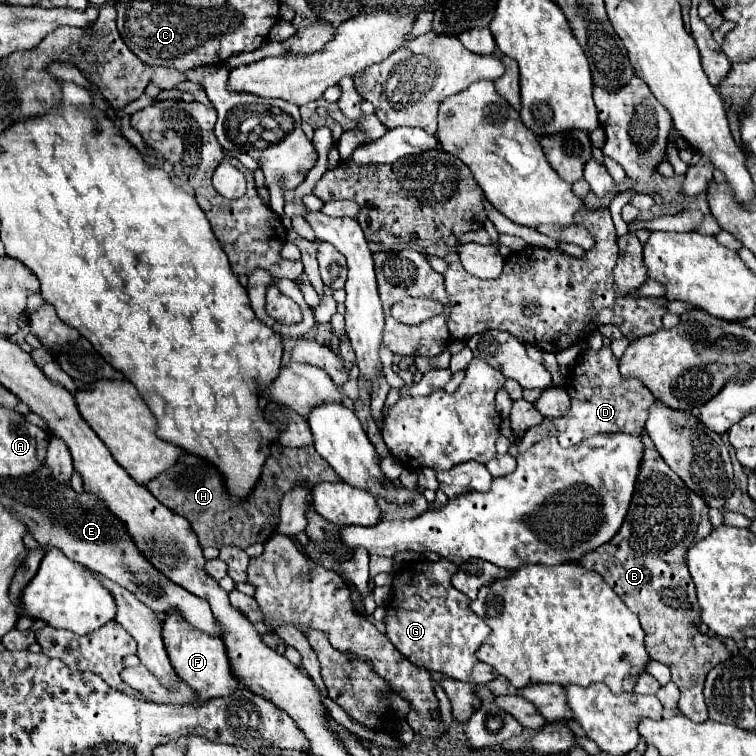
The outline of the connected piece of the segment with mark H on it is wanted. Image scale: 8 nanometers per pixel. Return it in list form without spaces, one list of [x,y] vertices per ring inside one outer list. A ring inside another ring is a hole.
[[[275,443],[271,445],[271,457],[263,467],[263,475],[257,487],[241,505],[235,505],[227,499],[227,489],[219,471],[209,461],[191,453],[183,453],[171,469],[145,483],[145,487],[159,503],[183,515],[191,523],[201,547],[221,549],[225,545],[235,545],[239,549],[245,549],[253,543],[265,543],[273,535],[273,530],[278,524],[281,497],[287,491],[291,491],[295,483],[307,483],[309,487],[313,487],[325,481],[339,482],[341,478],[315,451],[315,447],[309,445],[299,449],[287,449]]]

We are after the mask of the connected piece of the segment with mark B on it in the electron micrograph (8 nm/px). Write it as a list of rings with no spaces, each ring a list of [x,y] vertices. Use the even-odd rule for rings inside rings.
[[[645,449],[627,519],[611,543],[589,551],[579,561],[581,567],[597,571],[639,617],[645,631],[645,649],[651,659],[671,669],[671,681],[681,691],[679,711],[691,721],[709,719],[703,699],[705,677],[715,665],[731,657],[721,641],[699,633],[699,603],[687,569],[687,549],[711,531],[707,503],[687,489],[655,449]]]

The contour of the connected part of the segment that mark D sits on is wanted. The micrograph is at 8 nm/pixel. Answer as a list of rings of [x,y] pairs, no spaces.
[[[603,347],[599,351],[587,349],[579,355],[571,373],[571,381],[567,385],[567,393],[571,395],[569,415],[559,419],[547,417],[541,425],[531,427],[531,431],[527,431],[527,435],[519,443],[521,453],[545,437],[557,437],[561,447],[571,447],[597,433],[641,435],[649,415],[649,407],[651,403],[655,403],[655,397],[651,395],[651,391],[645,389],[637,379],[625,381],[621,377],[619,361],[613,357],[609,347]]]

